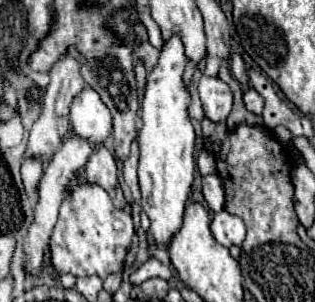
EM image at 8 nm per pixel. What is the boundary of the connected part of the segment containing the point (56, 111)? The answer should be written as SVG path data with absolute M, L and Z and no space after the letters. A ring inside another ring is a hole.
M67 47L67 51L61 55L61 59L53 65L53 69L49 71L51 75L51 83L45 89L43 95L43 111L39 115L39 119L35 121L31 135L29 135L29 147L27 147L27 157L37 155L43 161L47 161L47 157L51 157L53 153L59 151L61 141L69 129L69 105L73 101L75 95L81 93L81 89L85 87L83 75L81 75L81 55L75 47Z

